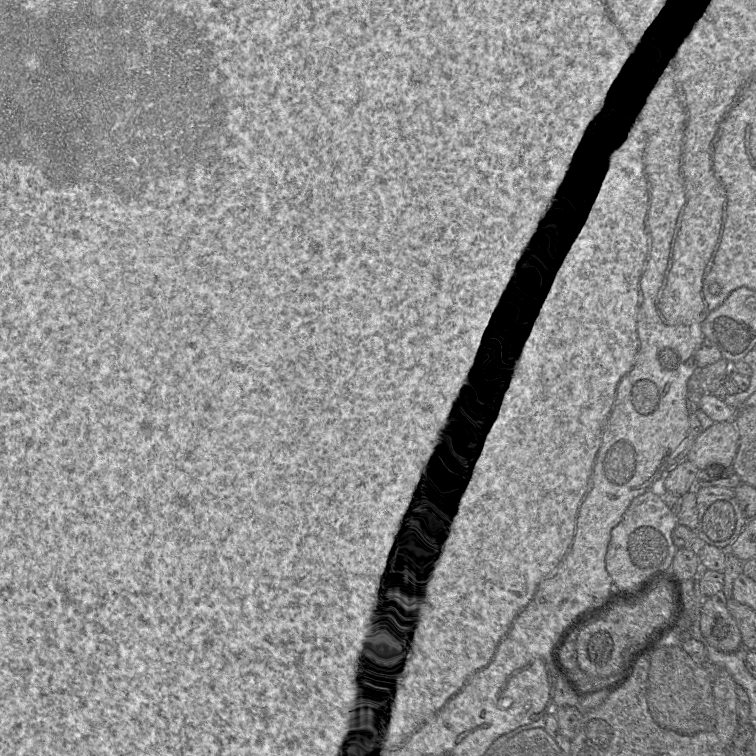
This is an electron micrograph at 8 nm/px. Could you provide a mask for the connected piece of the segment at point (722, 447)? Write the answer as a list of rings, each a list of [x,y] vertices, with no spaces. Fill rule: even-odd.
[[[732,420],[715,422],[692,443],[687,460],[698,469],[709,464],[732,466],[739,445],[739,433]]]

